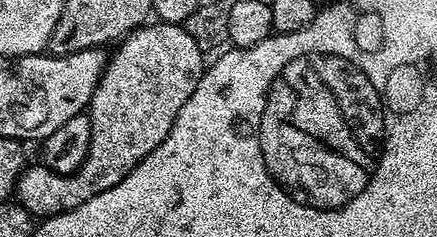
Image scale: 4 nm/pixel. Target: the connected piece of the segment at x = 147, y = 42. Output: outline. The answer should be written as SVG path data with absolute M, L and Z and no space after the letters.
M154 20L121 39L113 47L114 54L112 50L109 55L88 107L90 147L82 162L82 168L72 174L33 174L30 168L23 169L16 183L18 205L23 206L35 219L45 220L72 208L80 208L80 204L92 200L92 196L100 196L100 192L108 192L108 188L120 184L120 180L124 180L124 176L128 176L132 168L143 162L168 136L180 108L184 108L188 96L196 92L196 84L200 84L204 69L201 49L203 47L199 39L192 37L185 25L176 22Z

